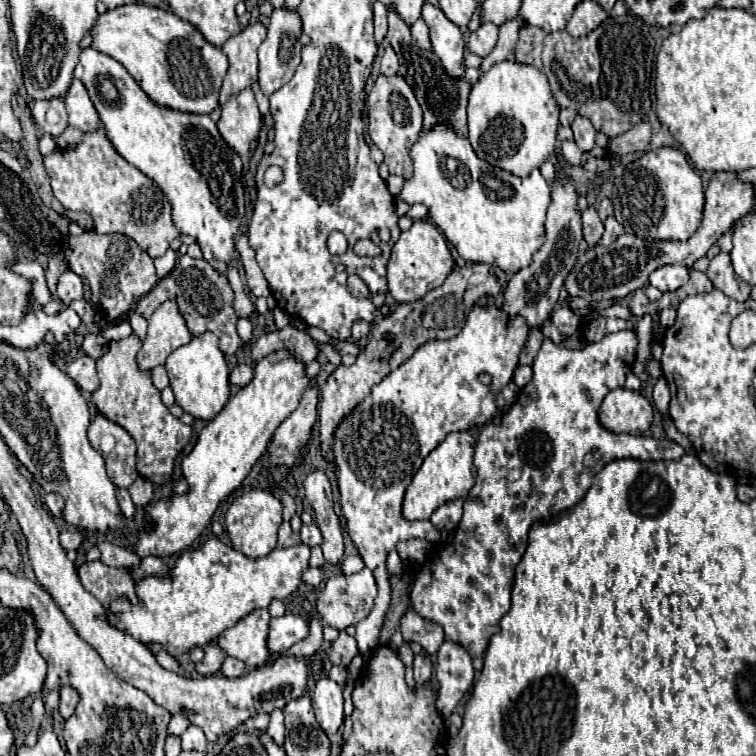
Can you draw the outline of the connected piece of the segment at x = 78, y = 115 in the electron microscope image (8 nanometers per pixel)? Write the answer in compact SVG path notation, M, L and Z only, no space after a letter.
M72 79L72 85L64 97L68 115L70 115L70 125L80 129L80 131L94 131L100 125L98 113L88 97L86 87L82 85L82 81Z

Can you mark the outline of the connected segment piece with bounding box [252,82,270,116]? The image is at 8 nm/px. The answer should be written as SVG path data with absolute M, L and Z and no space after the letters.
M256 82L252 85L252 90L254 91L260 113L263 116L269 115L270 114L269 101L268 101L267 97L262 93L258 82Z

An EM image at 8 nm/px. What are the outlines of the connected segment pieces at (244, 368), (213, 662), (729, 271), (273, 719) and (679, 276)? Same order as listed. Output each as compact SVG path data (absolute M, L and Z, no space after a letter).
M238 365L238 367L234 367L232 373L230 373L230 381L232 381L236 387L244 387L244 385L250 383L252 373L254 373L254 369L252 369L250 365Z
M210 643L204 647L204 659L196 665L196 671L204 677L216 675L220 671L224 659L226 659L226 653L216 643Z
M718 253L710 261L710 267L708 267L706 275L714 283L714 287L720 289L724 295L728 295L736 301L742 301L742 303L750 297L750 285L734 273L728 253Z
M280 709L270 713L268 735L274 739L276 745L282 745L282 743L284 743L284 721L282 721L282 711L280 711Z
M664 265L650 275L650 285L660 291L676 291L688 279L688 269L682 265Z

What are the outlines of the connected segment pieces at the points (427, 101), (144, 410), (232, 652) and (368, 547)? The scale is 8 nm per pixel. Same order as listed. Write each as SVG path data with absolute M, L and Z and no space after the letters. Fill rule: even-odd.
M394 3L388 5L388 41L392 43L398 59L400 59L400 75L410 83L410 87L416 93L416 99L424 111L424 129L430 129L434 123L448 121L460 135L468 135L466 129L466 103L468 103L468 83L450 79L442 65L438 63L438 57L432 51L424 51L418 45L414 45L410 27L400 19Z
M132 333L126 339L110 341L108 351L96 359L100 387L92 393L92 403L110 421L122 425L138 447L136 469L138 473L154 485L170 483L174 473L176 457L192 439L192 427L176 419L160 399L160 391L152 387L148 375L140 373L136 367L136 353L140 349L140 337Z
M266 609L252 611L250 615L246 615L246 619L240 619L234 627L226 629L218 637L218 645L230 657L244 661L248 669L262 667L270 655L266 647L268 623L270 623L270 615Z
M474 305L472 311L466 317L466 325L454 339L434 339L430 343L424 343L414 351L410 359L406 359L396 371L392 371L386 379L376 383L370 391L370 395L342 419L334 433L332 453L334 453L334 465L336 465L336 479L338 479L338 491L340 491L340 507L342 517L346 521L348 535L358 549L360 557L364 559L364 565L374 573L376 585L378 585L378 597L374 603L374 609L370 615L358 623L356 627L356 641L358 651L370 659L370 655L378 649L378 633L384 619L384 613L390 607L390 583L388 583L388 571L384 565L386 553L396 547L398 541L404 539L426 539L430 543L440 541L440 531L430 521L406 521L402 517L402 499L404 491L410 485L414 473L420 469L426 455L438 447L448 433L452 431L464 431L464 429L476 429L484 427L494 415L494 391L506 387L512 381L514 369L518 367L518 355L524 349L528 341L530 327L520 315L506 315L502 307L496 305ZM480 373L488 373L492 377L492 385L484 385L480 381Z

